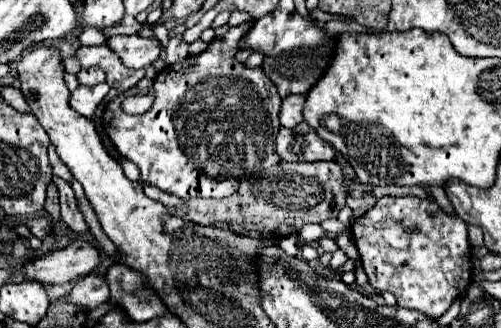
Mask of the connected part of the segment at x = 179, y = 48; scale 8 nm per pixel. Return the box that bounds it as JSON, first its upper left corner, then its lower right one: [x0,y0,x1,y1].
[166,35,188,65]

